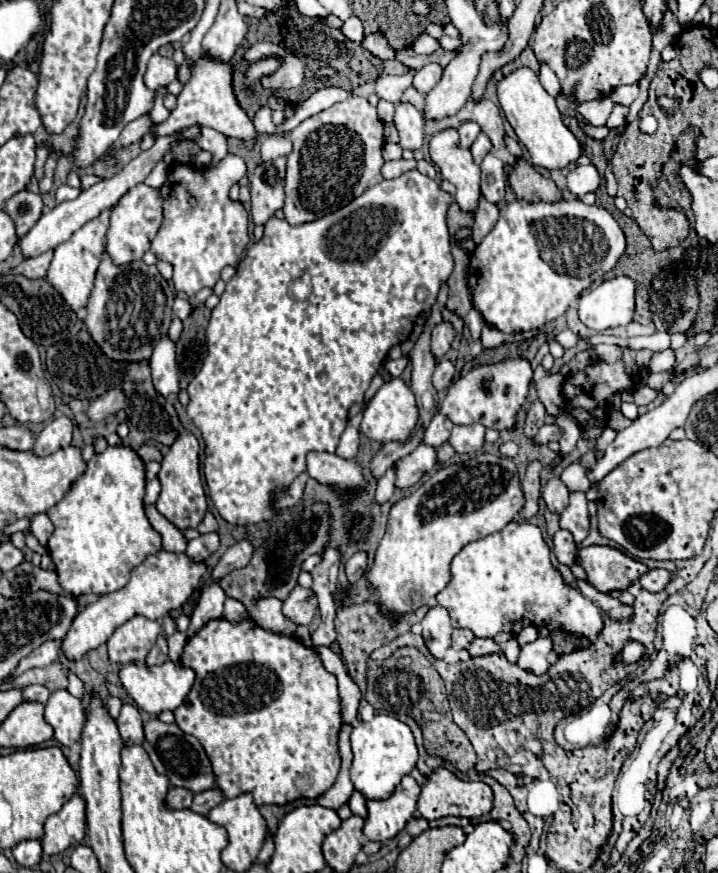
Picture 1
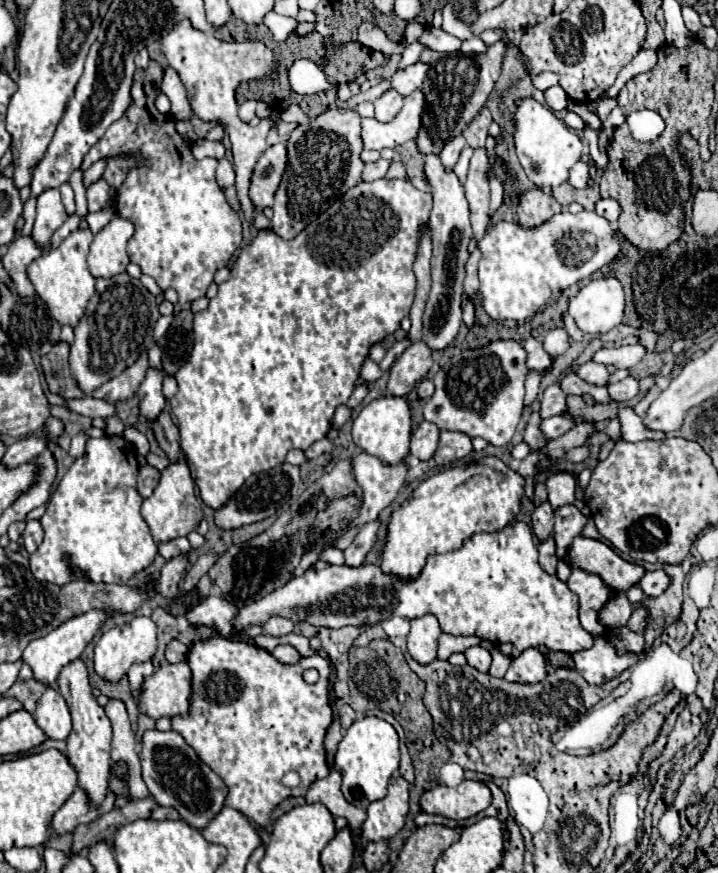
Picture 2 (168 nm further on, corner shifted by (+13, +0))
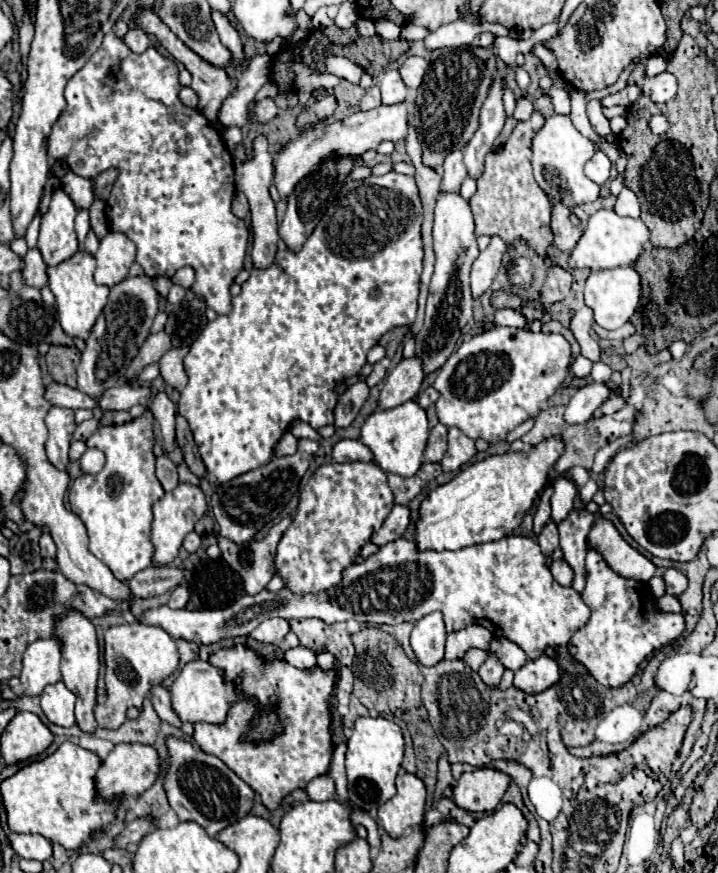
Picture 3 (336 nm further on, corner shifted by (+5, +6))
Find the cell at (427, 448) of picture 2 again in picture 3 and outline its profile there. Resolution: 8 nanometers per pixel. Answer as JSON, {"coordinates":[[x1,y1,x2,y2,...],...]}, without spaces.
{"coordinates":[[438,423,434,429,430,429,428,435,428,443,424,449,424,459,432,461,432,463,440,463,446,451,446,435,448,435,448,427]]}

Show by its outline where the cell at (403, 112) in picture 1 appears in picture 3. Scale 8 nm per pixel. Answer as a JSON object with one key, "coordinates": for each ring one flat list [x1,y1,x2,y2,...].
{"coordinates":[[390,69,384,73,384,77,380,81,380,91,382,91,382,105,402,103,408,95,408,89,396,69]]}

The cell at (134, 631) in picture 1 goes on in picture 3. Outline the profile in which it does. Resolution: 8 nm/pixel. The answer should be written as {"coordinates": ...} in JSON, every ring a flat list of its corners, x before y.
{"coordinates":[[140,621,114,625,104,633,106,641,106,693,110,715,124,713,126,721,126,709,142,705,142,699,148,697,148,689,152,687,152,681,164,681,176,667,178,667,178,651,174,639,158,625,146,625]]}

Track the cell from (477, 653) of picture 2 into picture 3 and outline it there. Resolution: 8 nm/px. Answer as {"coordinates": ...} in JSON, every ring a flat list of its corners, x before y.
{"coordinates":[[488,651,488,659,480,665,478,673,486,685,498,685,504,673,504,665,498,661,498,657,492,651]]}

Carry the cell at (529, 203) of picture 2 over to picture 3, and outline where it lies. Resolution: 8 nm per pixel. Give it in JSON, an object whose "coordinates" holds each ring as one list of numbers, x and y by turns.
{"coordinates":[[554,201,550,231,554,235,554,247,568,253,568,249,572,249,572,245,576,245,576,241,580,239,582,225,580,225,580,219,564,203]]}

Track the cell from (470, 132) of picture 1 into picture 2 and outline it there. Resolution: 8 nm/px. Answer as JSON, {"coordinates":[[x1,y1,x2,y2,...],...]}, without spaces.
{"coordinates":[[460,135,460,137,452,139,452,141,442,149,442,153,440,153,440,161,442,161,442,165,444,165,446,171,452,171,452,169,454,169,456,159,460,157,460,151,462,151,464,143,466,143,466,141,464,141,464,137]]}

